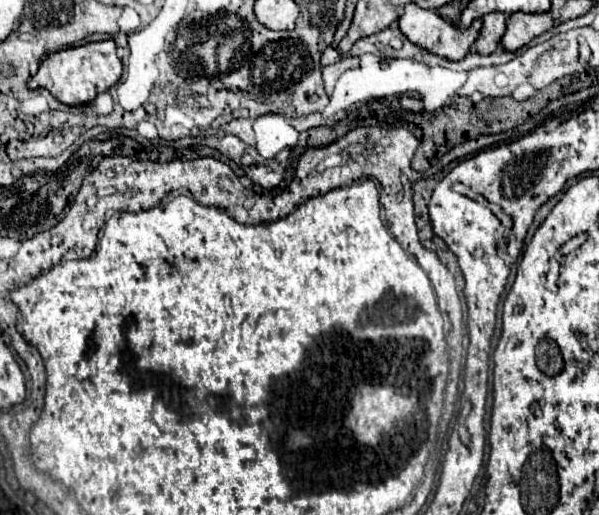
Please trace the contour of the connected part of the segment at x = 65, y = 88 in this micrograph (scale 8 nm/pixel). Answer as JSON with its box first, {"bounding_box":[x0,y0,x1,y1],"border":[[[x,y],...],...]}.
{"bounding_box":[28,39,122,105],"border":[[[112,39],[100,43],[86,43],[80,47],[70,47],[48,55],[34,77],[30,77],[28,87],[48,89],[58,101],[66,105],[84,105],[96,99],[96,95],[108,91],[122,75],[122,61],[116,55],[116,45]]]}

